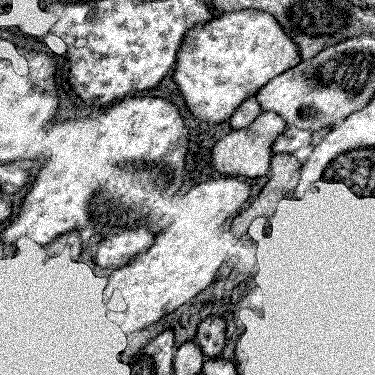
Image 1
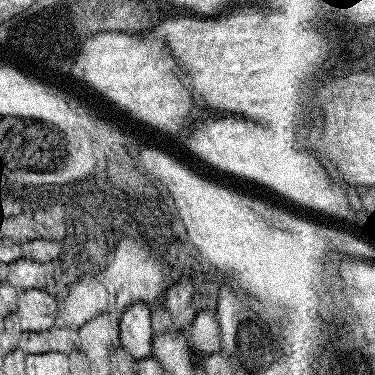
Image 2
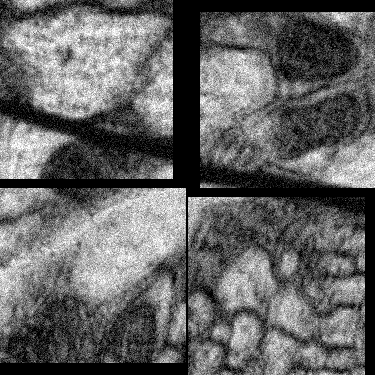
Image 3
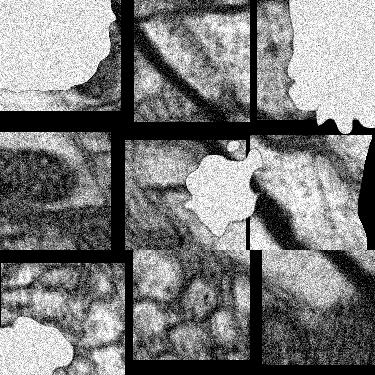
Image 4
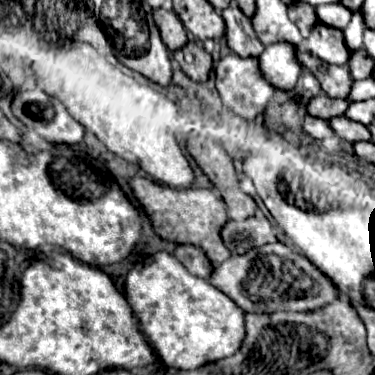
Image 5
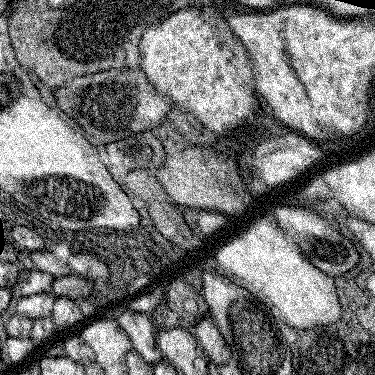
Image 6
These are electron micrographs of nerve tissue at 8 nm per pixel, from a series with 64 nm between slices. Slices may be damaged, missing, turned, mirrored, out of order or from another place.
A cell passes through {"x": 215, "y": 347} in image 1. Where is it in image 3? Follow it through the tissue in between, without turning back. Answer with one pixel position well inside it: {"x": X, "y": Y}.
{"x": 197, "y": 313}

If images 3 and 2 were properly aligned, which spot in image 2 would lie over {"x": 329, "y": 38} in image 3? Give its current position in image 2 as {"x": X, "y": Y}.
{"x": 36, "y": 21}

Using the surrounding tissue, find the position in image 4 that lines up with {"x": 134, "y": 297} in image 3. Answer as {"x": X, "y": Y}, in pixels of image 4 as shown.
{"x": 276, "y": 306}

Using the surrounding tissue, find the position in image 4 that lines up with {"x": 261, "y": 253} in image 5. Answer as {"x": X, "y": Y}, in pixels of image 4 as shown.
{"x": 108, "y": 95}

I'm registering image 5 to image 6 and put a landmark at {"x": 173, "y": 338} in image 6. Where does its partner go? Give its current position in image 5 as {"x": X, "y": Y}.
{"x": 204, "y": 31}

